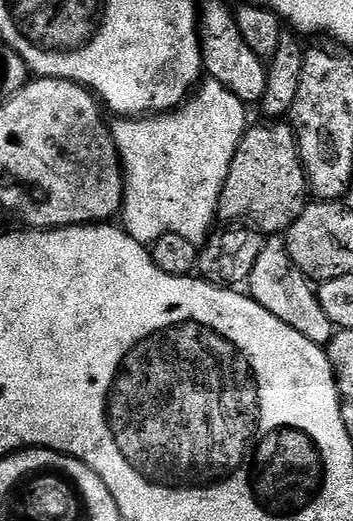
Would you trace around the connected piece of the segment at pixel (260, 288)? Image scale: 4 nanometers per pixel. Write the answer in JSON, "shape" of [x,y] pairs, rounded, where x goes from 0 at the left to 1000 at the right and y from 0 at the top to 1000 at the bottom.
{"shape":[[[771,453],[756,459],[737,495],[725,495],[725,511],[714,511],[703,560],[728,583],[759,595],[759,603],[782,603],[782,610],[827,626],[827,633],[850,633],[850,641],[861,641],[873,656],[932,662],[952,635],[946,620],[935,616],[929,603],[918,603],[892,547],[827,503],[802,455]]]}

